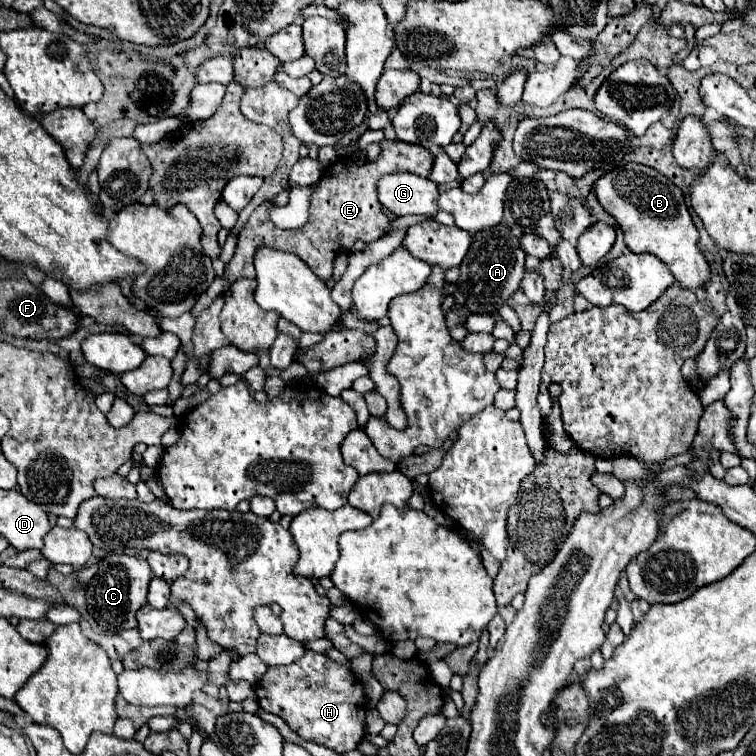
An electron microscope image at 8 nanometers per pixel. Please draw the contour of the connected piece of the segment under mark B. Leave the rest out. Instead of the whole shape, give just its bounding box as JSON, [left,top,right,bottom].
[595,163,711,291]

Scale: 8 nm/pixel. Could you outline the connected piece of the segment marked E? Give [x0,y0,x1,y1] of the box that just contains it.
[225,139,435,283]

